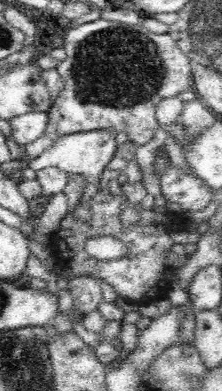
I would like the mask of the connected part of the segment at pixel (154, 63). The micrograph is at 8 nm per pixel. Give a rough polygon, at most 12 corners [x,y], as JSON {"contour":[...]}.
{"contour":[[100,17],[64,35],[65,87],[29,163],[90,131],[154,139],[191,90],[169,33]]}

